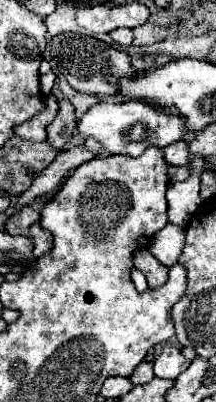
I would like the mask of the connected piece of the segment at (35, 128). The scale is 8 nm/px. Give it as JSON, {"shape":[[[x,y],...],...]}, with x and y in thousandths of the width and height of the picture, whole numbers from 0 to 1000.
{"shape":[[[218,239],[208,259],[218,259],[208,279],[153,289],[153,299],[134,299],[134,303],[116,303],[79,318],[88,343],[106,343],[125,353],[208,353],[218,348],[218,323],[208,318],[245,303],[273,264],[264,264],[264,249],[245,239]]]}

